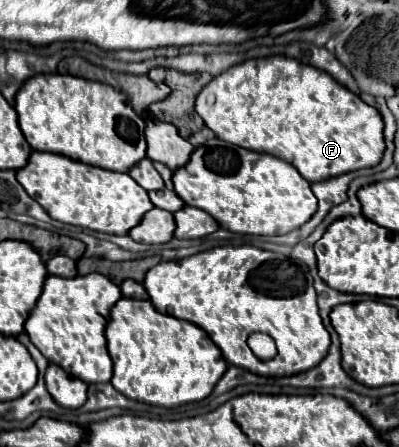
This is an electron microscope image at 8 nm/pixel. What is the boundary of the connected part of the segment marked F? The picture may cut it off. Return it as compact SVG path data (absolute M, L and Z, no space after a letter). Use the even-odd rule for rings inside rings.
M285 56L251 58L215 76L197 96L197 114L229 144L291 162L307 182L377 166L383 158L381 114L323 70Z

